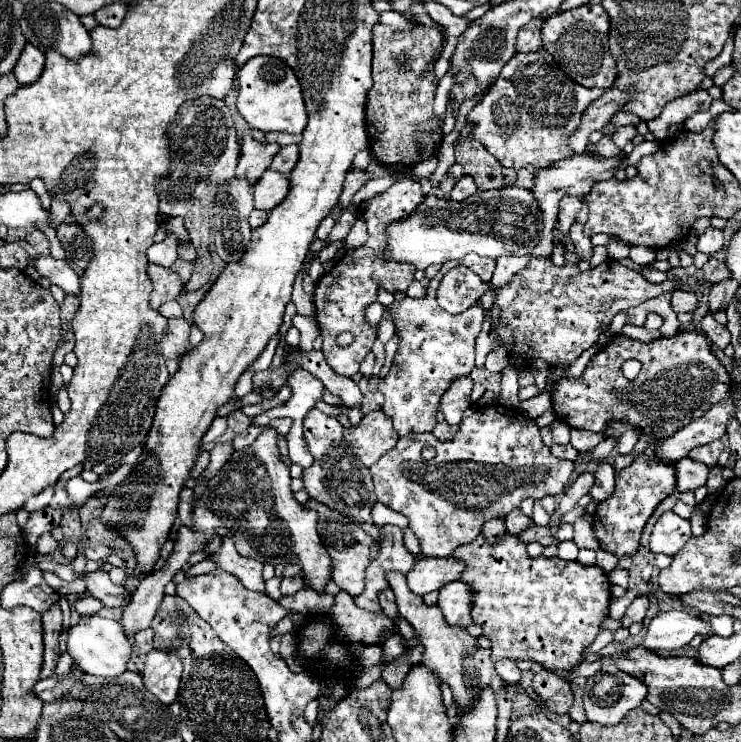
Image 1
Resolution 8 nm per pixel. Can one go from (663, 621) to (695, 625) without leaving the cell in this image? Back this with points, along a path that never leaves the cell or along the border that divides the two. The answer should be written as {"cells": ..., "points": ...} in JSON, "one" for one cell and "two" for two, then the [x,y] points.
{"cells":"one","points":[[679,625]]}

